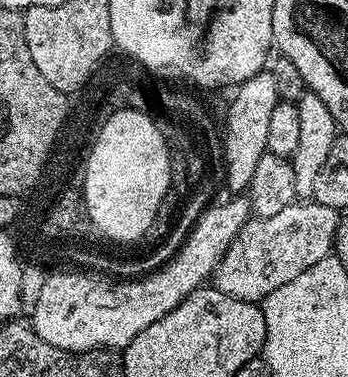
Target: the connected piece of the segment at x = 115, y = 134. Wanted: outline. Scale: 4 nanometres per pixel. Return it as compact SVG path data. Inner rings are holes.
M119 109L110 114L97 131L93 146L88 148L85 163L85 209L89 214L89 223L94 230L113 241L137 241L145 232L153 229L153 221L161 206L170 196L172 179L171 145L165 142L161 129L143 110Z

